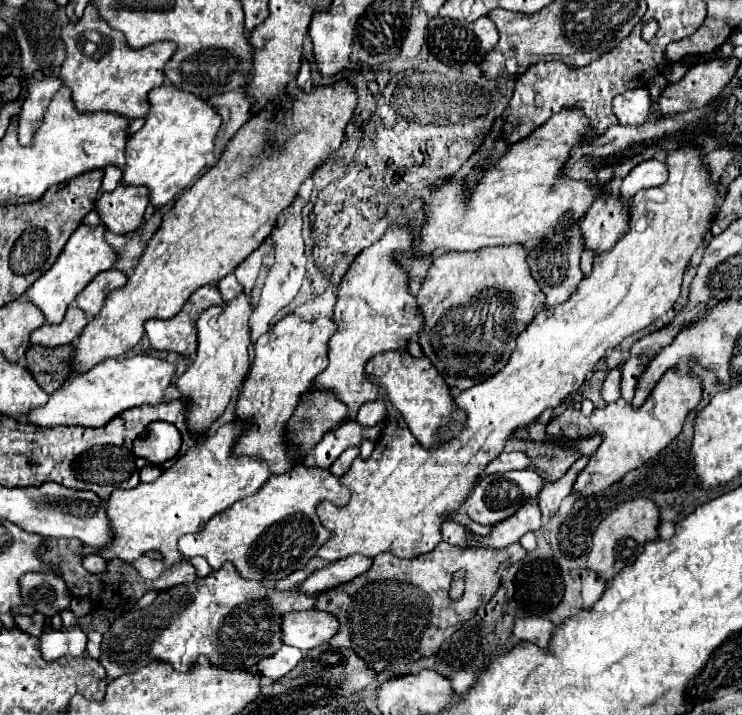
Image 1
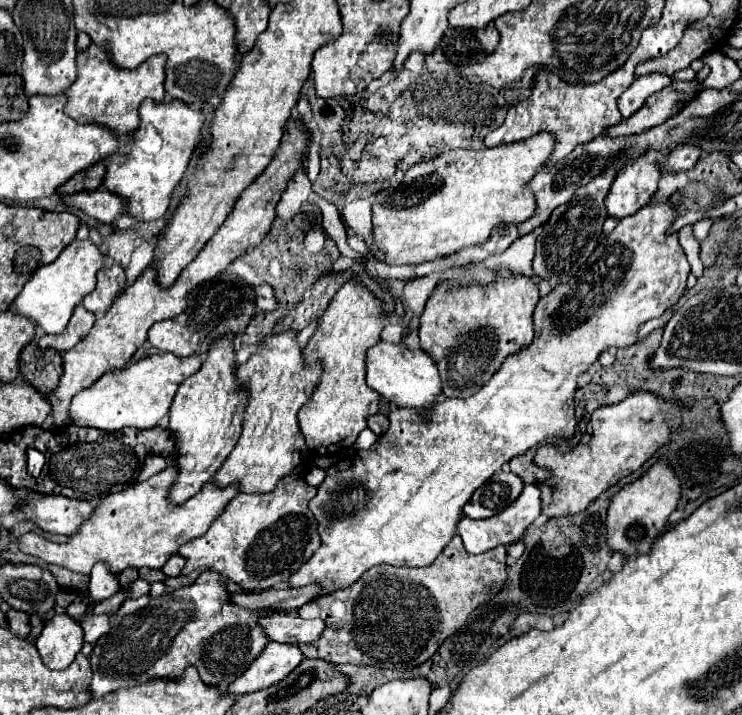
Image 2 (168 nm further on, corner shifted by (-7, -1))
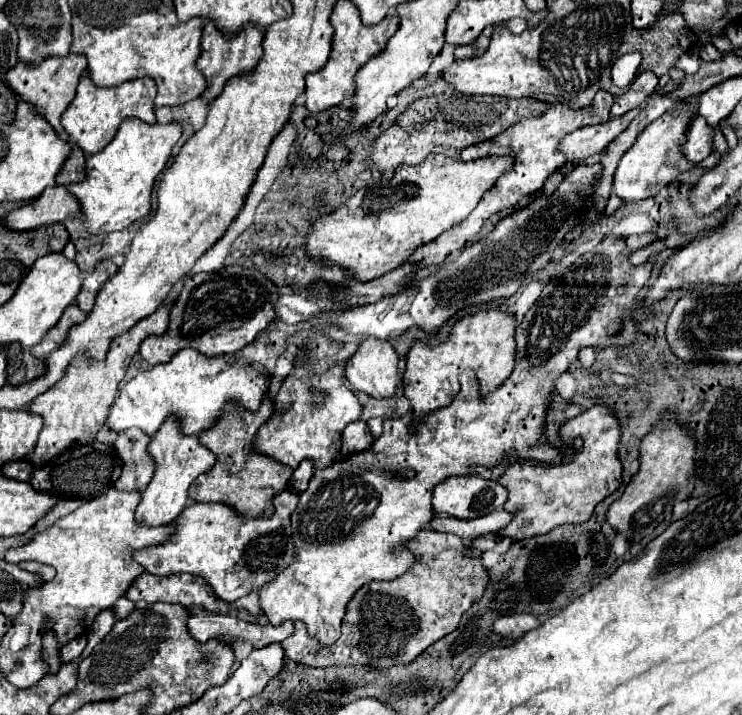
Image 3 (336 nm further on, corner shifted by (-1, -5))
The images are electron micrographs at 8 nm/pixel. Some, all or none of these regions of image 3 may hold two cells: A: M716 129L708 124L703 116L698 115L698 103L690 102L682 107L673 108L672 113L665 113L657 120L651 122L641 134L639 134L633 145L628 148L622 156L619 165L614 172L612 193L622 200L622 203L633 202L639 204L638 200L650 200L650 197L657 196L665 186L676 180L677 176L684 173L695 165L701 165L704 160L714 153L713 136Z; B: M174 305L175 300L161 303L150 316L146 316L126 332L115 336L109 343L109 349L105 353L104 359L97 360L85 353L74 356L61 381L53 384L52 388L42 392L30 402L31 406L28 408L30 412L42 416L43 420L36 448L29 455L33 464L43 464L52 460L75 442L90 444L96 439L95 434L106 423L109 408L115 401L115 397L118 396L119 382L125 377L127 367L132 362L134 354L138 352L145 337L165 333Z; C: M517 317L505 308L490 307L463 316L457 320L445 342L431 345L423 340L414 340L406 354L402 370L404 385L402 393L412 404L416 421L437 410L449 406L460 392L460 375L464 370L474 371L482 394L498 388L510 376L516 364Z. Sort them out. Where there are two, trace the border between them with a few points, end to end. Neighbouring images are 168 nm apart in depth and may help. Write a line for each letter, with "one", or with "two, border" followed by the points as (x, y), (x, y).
A: two, border (697, 115), (688, 124), (680, 148), (682, 155), (689, 162), (695, 164)
B: one
C: one

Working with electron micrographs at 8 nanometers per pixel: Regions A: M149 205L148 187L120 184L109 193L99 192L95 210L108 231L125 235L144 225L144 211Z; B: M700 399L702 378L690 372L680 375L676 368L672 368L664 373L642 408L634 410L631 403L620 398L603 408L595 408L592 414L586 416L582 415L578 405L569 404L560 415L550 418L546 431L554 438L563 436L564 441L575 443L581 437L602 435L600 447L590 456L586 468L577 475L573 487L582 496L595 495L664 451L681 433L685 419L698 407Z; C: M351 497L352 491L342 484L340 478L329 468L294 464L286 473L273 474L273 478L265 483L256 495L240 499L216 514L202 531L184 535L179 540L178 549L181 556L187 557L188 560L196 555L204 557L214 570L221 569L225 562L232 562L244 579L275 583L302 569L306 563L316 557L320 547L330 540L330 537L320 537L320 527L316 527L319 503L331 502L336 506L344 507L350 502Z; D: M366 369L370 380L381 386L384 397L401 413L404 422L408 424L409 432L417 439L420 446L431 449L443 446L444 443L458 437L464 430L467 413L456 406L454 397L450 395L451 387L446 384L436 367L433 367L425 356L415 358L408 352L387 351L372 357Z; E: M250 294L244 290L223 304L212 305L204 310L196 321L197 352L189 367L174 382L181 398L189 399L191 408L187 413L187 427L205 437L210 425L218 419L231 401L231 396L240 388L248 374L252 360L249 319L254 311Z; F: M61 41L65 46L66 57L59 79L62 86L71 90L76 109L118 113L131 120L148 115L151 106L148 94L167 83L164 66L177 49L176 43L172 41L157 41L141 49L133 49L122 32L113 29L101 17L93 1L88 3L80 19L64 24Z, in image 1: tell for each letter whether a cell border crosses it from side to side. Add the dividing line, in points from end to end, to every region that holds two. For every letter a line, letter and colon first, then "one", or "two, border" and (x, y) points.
A: one
B: one
C: one
D: one
E: one
F: one

